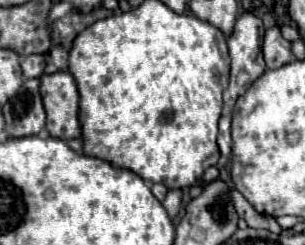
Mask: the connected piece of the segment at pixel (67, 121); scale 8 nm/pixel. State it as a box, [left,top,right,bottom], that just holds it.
[42,72,82,140]

